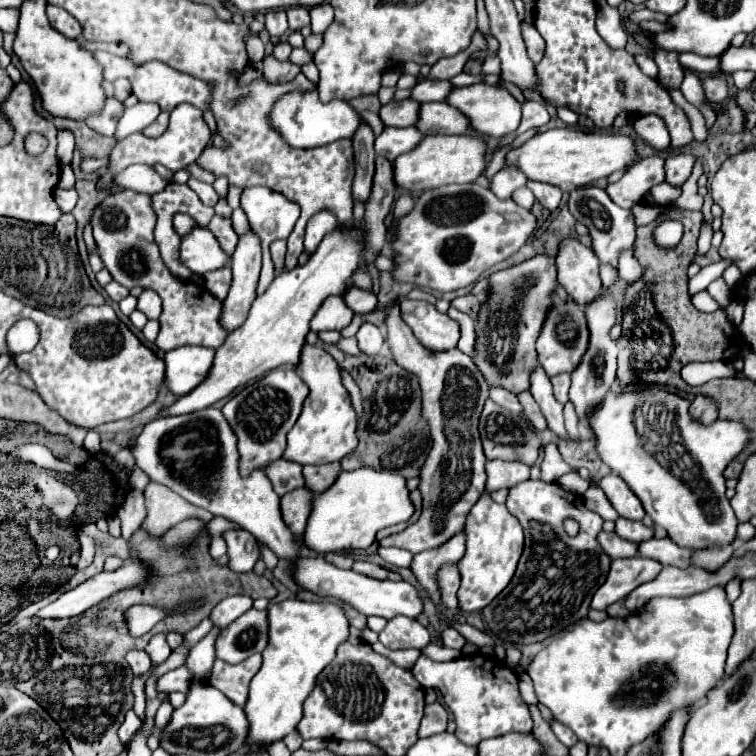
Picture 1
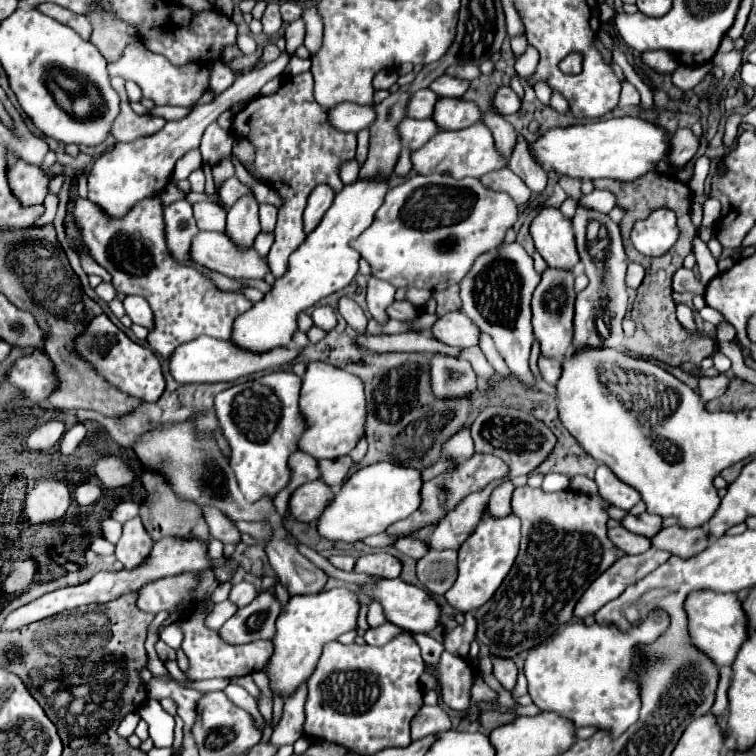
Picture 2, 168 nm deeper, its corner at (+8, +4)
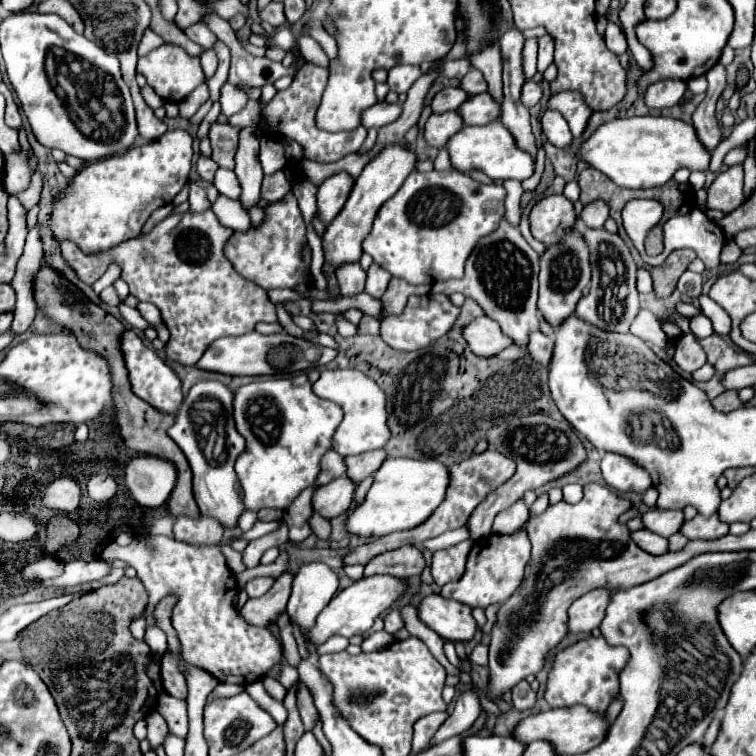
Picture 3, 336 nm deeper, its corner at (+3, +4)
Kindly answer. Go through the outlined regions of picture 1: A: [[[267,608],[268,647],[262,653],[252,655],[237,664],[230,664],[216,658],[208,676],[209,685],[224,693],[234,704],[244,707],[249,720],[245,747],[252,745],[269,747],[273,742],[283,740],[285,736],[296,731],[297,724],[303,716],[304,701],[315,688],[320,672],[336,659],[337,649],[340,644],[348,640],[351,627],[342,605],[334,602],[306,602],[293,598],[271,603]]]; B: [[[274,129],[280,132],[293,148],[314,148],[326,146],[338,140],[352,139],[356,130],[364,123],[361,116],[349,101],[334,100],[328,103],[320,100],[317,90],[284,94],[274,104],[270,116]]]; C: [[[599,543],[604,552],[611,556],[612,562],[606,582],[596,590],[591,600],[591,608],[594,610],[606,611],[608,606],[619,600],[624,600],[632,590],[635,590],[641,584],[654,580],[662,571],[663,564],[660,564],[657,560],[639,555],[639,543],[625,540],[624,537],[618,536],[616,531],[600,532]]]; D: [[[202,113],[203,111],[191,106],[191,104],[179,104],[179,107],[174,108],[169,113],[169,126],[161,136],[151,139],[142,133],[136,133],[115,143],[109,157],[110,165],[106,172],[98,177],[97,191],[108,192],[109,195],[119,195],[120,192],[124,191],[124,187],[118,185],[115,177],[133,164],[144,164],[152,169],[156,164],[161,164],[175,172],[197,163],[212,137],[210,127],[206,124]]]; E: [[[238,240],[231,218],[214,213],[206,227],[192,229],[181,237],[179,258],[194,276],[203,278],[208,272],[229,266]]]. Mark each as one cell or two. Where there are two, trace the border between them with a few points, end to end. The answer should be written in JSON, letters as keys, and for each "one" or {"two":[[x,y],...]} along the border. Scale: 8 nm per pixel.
{"A":{"two":[[261,653],[262,662],[249,682],[247,700],[244,707]]},"B":"one","C":{"two":[[639,555],[625,557],[612,559]]},"D":"one","E":{"two":[[206,227],[217,242],[229,257]]}}

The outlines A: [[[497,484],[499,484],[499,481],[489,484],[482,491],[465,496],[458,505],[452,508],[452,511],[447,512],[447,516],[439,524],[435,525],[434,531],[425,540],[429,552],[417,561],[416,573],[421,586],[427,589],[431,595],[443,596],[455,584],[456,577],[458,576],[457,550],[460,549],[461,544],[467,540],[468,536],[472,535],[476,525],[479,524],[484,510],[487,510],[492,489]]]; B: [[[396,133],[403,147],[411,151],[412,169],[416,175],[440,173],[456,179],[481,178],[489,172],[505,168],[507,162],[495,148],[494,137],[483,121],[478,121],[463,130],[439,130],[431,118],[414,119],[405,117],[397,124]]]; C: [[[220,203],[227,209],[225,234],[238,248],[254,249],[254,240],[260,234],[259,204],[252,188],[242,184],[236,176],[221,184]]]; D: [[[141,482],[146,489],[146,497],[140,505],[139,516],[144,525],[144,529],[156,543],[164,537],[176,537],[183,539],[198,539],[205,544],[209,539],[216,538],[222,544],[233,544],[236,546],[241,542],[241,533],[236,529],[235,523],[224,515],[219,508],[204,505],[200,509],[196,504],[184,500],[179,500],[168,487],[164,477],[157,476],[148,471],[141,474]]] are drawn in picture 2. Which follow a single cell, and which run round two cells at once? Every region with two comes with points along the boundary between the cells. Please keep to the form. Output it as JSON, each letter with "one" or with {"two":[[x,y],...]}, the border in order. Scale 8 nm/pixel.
{"A":{"two":[[429,550],[443,548],[454,548],[456,550]]},"B":{"two":[[439,131],[419,148],[411,151]]},"C":{"two":[[252,195],[246,194],[241,196],[230,207],[226,208]]},"D":{"two":[[203,509],[203,517],[208,527],[208,534],[211,537]]}}

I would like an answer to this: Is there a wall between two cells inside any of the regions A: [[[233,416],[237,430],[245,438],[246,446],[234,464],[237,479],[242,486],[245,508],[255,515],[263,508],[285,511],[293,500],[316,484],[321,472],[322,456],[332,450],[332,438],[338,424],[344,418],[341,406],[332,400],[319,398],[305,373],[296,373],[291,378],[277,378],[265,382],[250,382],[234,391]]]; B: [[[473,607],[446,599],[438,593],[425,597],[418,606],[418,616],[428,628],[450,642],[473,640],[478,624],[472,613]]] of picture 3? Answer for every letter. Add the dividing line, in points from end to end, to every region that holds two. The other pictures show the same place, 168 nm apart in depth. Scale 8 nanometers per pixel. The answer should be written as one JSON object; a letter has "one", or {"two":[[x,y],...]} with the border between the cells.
{"A":"one","B":"one"}

